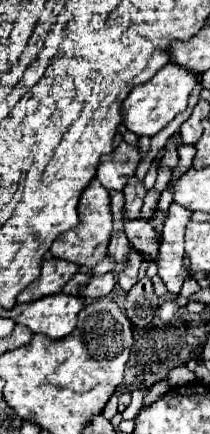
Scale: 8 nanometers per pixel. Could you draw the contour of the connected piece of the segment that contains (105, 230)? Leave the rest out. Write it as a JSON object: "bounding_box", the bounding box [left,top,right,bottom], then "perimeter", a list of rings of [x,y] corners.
{"bounding_box":[49,180,113,270],"perimeter":[[[93,180],[83,190],[83,196],[81,196],[81,202],[79,202],[79,214],[81,214],[79,226],[75,230],[69,230],[69,232],[61,234],[53,242],[49,252],[55,258],[63,258],[63,260],[69,260],[73,264],[83,264],[91,270],[107,256],[107,246],[109,246],[109,240],[111,240],[111,232],[113,232],[113,214],[111,214],[109,192],[97,180]]]}

